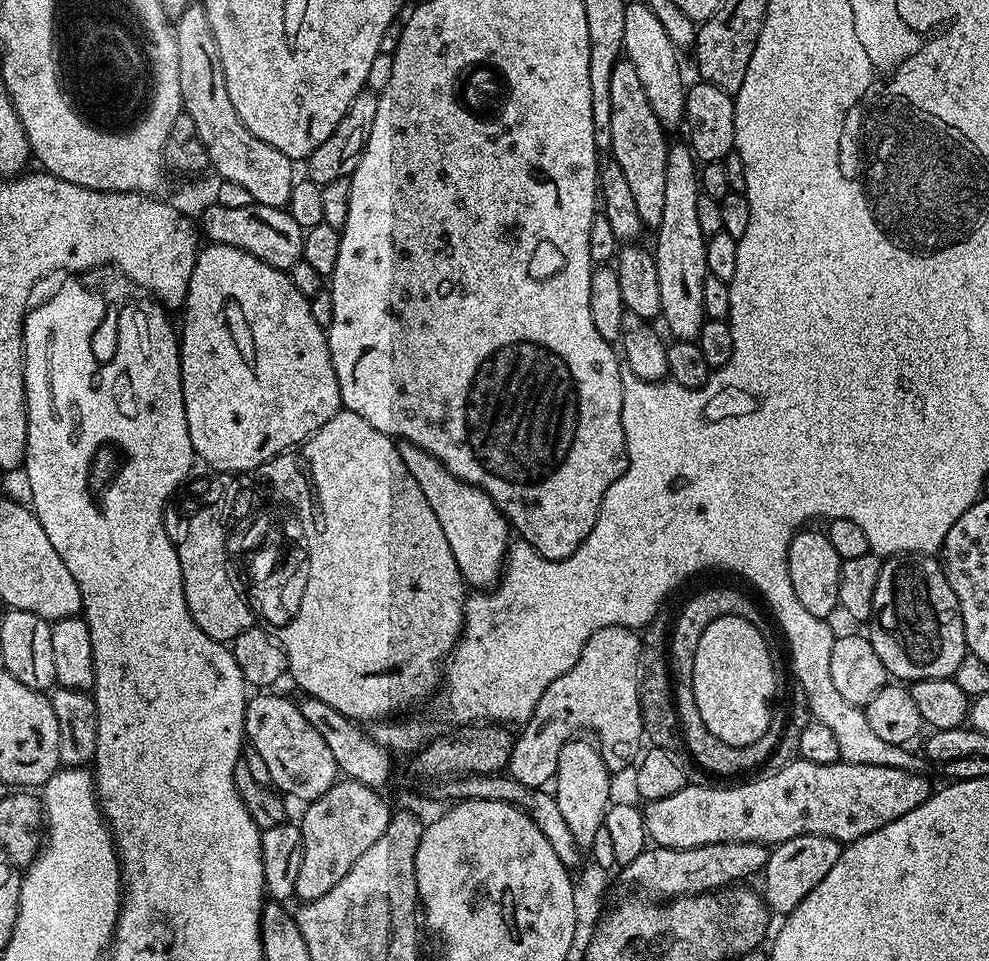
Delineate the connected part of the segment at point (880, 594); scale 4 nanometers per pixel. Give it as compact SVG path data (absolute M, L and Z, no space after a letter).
M901 554L887 557L881 563L878 586L874 586L872 619L867 621L866 628L868 641L874 646L874 654L878 654L889 677L900 682L947 680L955 677L958 662L962 662L966 655L964 623L958 598L950 586L943 563L932 554Z

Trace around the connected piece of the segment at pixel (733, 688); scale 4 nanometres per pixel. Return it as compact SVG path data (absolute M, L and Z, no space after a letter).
M723 616L710 622L710 626L702 630L702 638L698 638L692 671L692 689L698 702L698 714L702 714L706 730L710 730L714 738L730 742L730 746L750 746L750 742L758 742L758 738L766 734L766 726L770 726L774 707L772 695L776 692L776 668L772 665L772 652L767 642L760 640L760 631L751 620L743 620L740 616Z

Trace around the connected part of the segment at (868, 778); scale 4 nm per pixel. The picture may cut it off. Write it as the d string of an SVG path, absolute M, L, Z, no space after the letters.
M796 760L784 769L765 774L761 780L752 780L749 784L736 782L733 788L717 788L717 786L698 786L689 783L678 794L670 794L670 798L650 800L643 805L644 828L648 832L649 841L653 845L673 850L684 832L691 828L691 847L696 849L710 843L750 843L775 846L790 838L799 836L825 836L831 840L851 842L902 818L902 814L910 814L914 806L922 806L926 798L932 795L933 785L928 785L924 776L915 776L915 771L907 768L886 768L869 764L815 764L809 760Z

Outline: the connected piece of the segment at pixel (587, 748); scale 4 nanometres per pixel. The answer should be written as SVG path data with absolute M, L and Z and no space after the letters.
M578 738L568 739L558 754L558 766L554 777L554 795L558 802L558 810L562 810L562 818L566 818L566 826L570 826L570 834L575 841L582 846L591 846L594 842L594 834L598 834L600 827L604 826L604 815L608 812L612 796L612 780L606 762L601 756L601 750L595 743L590 744L586 740Z

